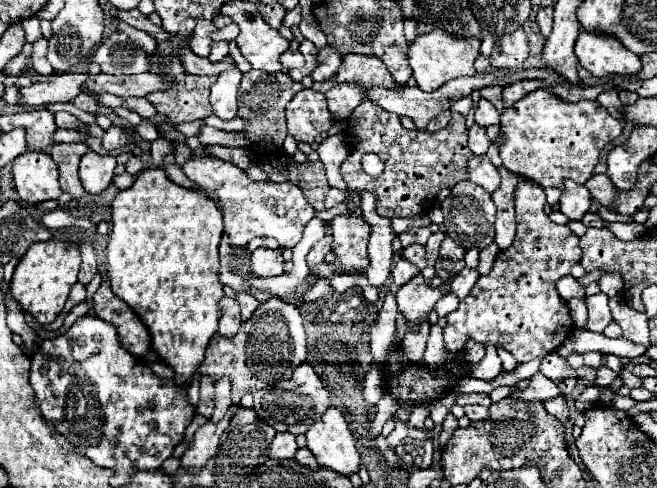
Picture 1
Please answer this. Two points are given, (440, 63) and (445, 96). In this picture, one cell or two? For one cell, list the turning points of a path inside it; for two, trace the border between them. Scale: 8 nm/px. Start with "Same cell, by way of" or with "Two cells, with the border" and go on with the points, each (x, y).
Two cells, with the border (417, 87), (425, 92), (433, 92), (433, 90), (437, 90), (437, 88), (446, 84), (449, 80), (460, 77), (473, 77), (477, 74)

